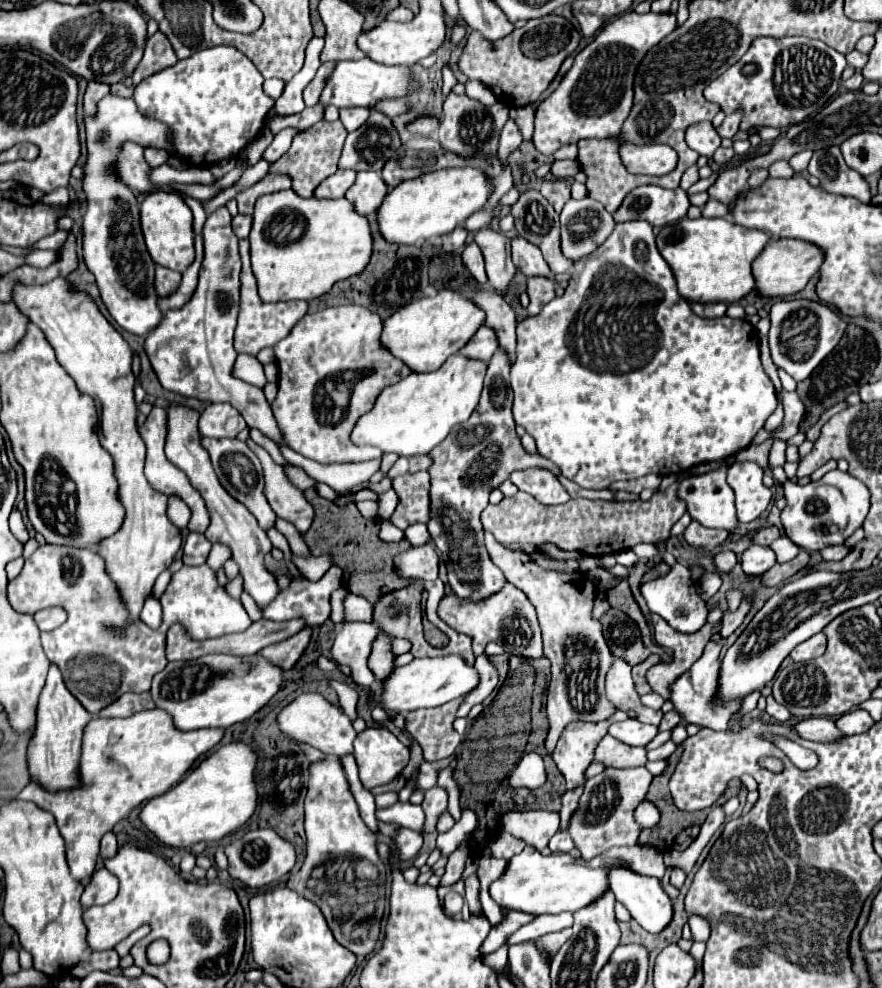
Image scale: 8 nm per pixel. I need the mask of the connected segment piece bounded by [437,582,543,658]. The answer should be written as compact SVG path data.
M505 584L505 588L497 594L493 594L491 598L483 600L483 602L461 602L449 594L441 600L439 608L437 608L439 618L451 626L453 630L467 634L473 642L473 654L481 656L481 652L485 650L487 642L493 640L497 644L503 644L503 648L513 654L513 656L521 656L521 658L543 658L543 646L541 646L541 628L535 616L535 608L531 606L531 602L527 600L527 596L517 590L513 584Z

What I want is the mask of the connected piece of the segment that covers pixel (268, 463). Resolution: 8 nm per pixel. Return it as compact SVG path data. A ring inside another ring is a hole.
M251 438L247 440L247 444L251 446L251 450L261 460L265 479L264 494L267 496L267 502L271 504L273 512L279 518L285 518L291 524L295 524L295 528L301 534L307 532L311 522L313 522L313 514L315 512L313 512L313 506L305 500L303 490L299 490L297 486L291 484L291 480L287 480L285 468L275 464L271 460L271 456L267 454L267 450L257 446Z

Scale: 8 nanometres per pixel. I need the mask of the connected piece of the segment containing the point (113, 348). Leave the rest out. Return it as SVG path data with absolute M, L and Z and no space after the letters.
M55 278L43 286L15 286L15 304L37 324L51 342L59 364L77 382L77 388L89 394L100 411L100 443L115 460L115 476L119 480L119 500L125 506L125 522L119 534L103 540L97 552L107 564L107 574L119 586L123 602L131 618L139 618L147 592L151 592L157 576L167 570L181 548L181 532L167 518L167 496L157 492L143 474L145 442L137 428L137 404L133 398L135 376L131 370L131 348L123 336L105 320L95 302L73 292L65 278Z

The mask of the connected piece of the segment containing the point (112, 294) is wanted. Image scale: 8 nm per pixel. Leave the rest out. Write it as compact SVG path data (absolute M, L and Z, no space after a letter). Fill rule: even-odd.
M107 94L99 100L95 116L85 116L85 132L87 132L87 162L85 162L85 174L83 174L83 190L87 196L87 210L83 214L83 258L87 268L95 274L97 286L101 290L103 304L107 306L113 320L127 332L145 336L149 334L163 318L161 310L157 308L157 292L153 286L155 280L155 264L145 248L143 232L139 226L139 202L135 192L129 186L123 186L119 178L115 178L115 158L119 158L119 150L123 142L135 142L143 148L159 148L167 150L169 156L175 156L175 150L171 150L171 132L161 122L145 118L133 98L121 98L115 94Z

